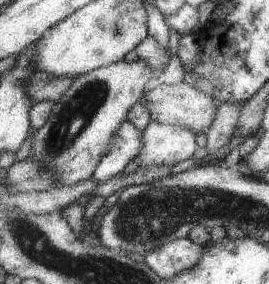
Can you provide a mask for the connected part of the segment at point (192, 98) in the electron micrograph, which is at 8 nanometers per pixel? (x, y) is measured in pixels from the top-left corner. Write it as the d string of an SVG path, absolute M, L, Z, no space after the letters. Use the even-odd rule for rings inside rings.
M184 81L177 85L150 85L144 95L150 120L189 129L193 134L206 134L215 122L219 104L214 97L195 89Z

